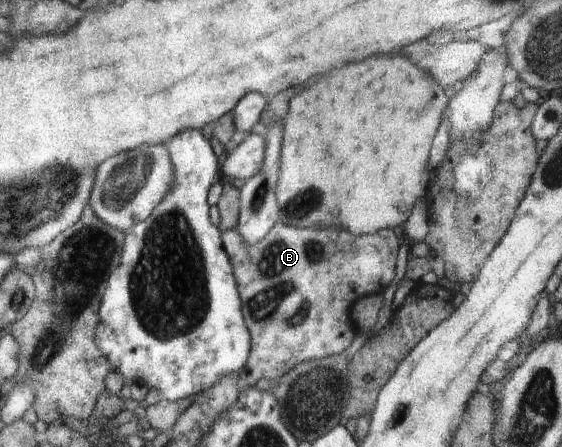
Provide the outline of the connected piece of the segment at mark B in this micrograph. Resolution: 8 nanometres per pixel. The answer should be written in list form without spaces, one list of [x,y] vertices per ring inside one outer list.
[[[277,222],[253,248],[235,227],[222,233],[223,246],[235,272],[244,321],[251,335],[251,352],[248,363],[239,374],[240,386],[254,386],[261,378],[275,383],[302,362],[343,353],[357,335],[349,318],[351,304],[373,290],[383,291],[383,282],[391,282],[395,278],[399,242],[393,229],[378,230],[367,236],[351,236],[343,228],[301,230]]]

